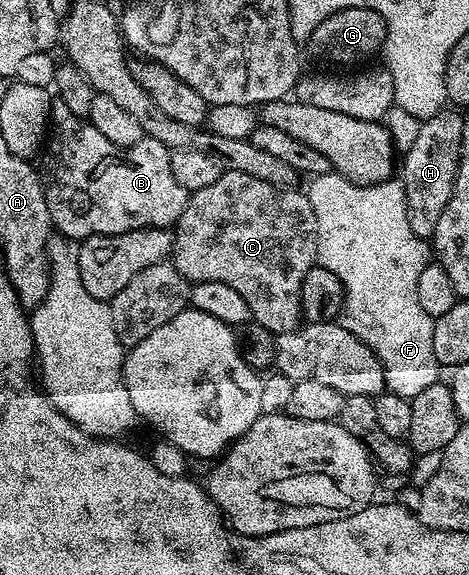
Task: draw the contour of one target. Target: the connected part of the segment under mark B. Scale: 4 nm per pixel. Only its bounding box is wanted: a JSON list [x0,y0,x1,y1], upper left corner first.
[41,96,189,240]

